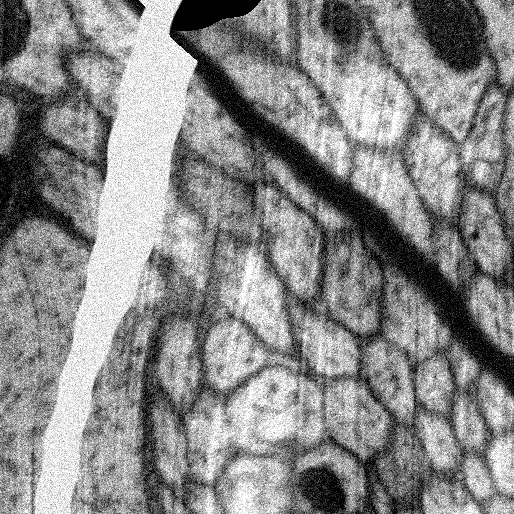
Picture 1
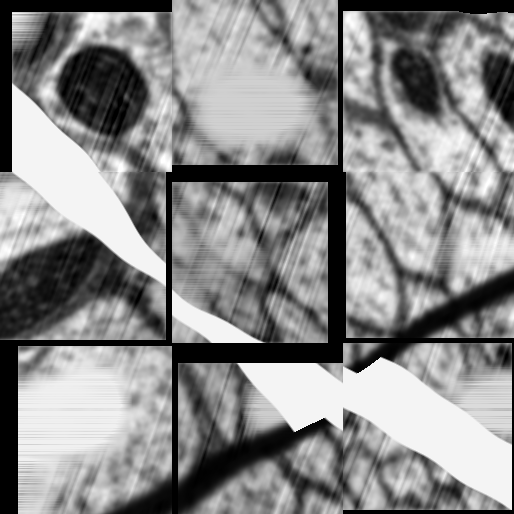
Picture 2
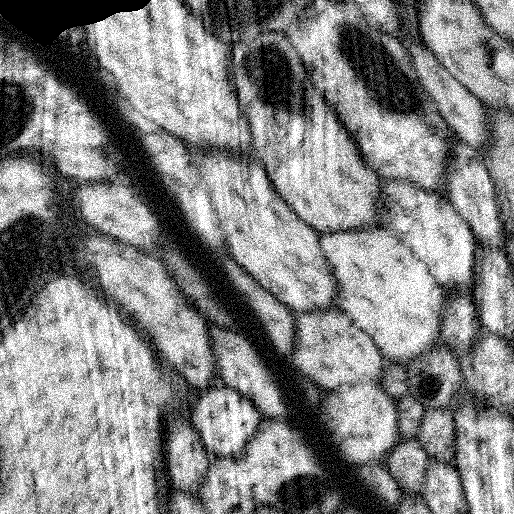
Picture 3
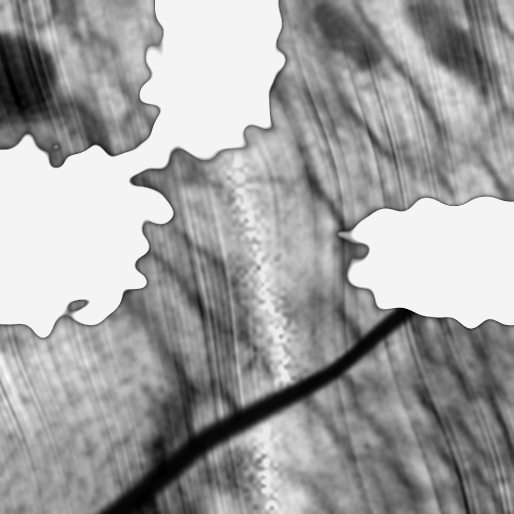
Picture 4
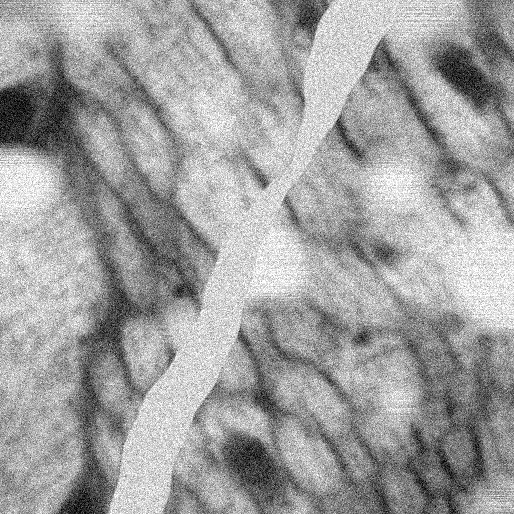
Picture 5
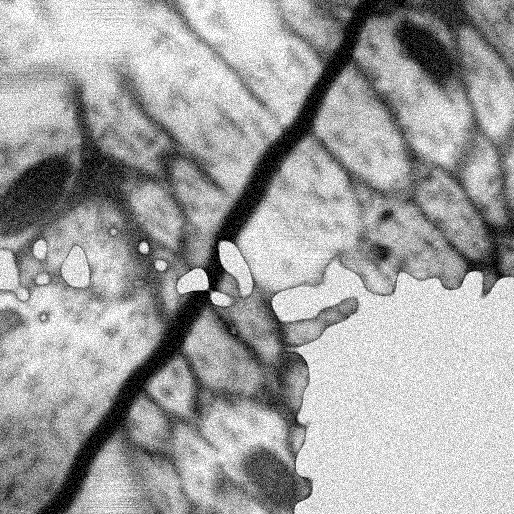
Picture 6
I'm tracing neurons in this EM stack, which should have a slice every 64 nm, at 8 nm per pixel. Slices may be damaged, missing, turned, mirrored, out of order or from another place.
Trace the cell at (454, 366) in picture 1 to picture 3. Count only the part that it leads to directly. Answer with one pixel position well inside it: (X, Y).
(407, 460)

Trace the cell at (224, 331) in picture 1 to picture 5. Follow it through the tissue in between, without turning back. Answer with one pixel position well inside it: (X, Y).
(147, 350)

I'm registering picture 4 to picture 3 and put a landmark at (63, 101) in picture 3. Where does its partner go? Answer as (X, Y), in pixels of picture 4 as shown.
(82, 67)

